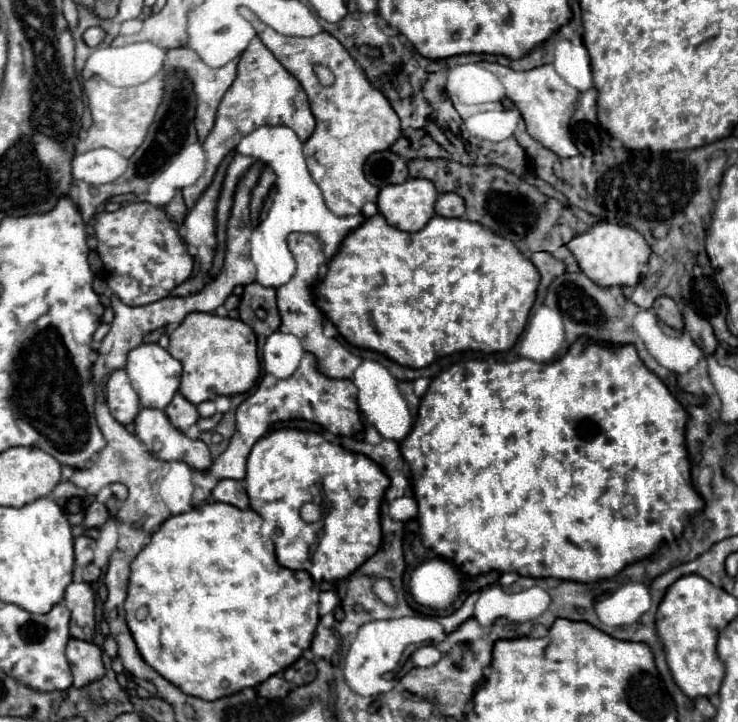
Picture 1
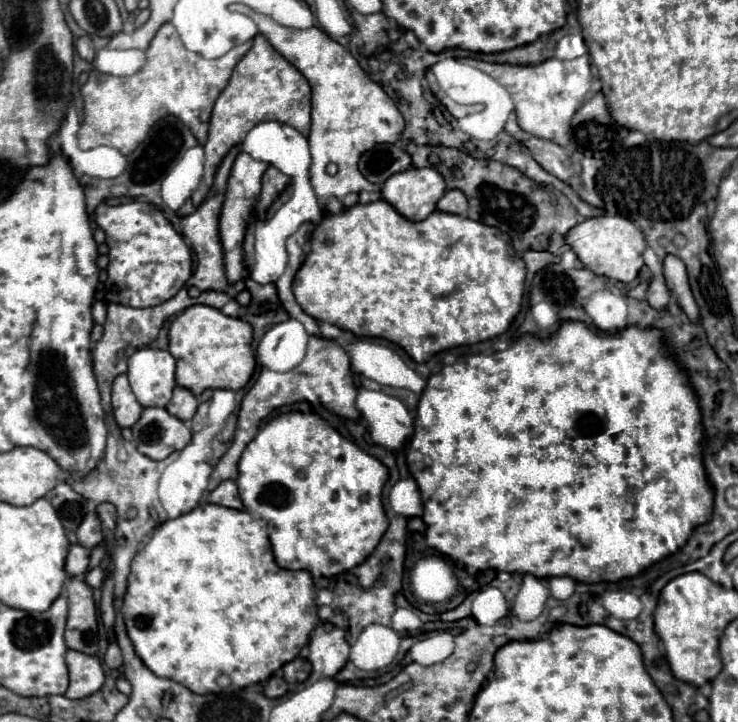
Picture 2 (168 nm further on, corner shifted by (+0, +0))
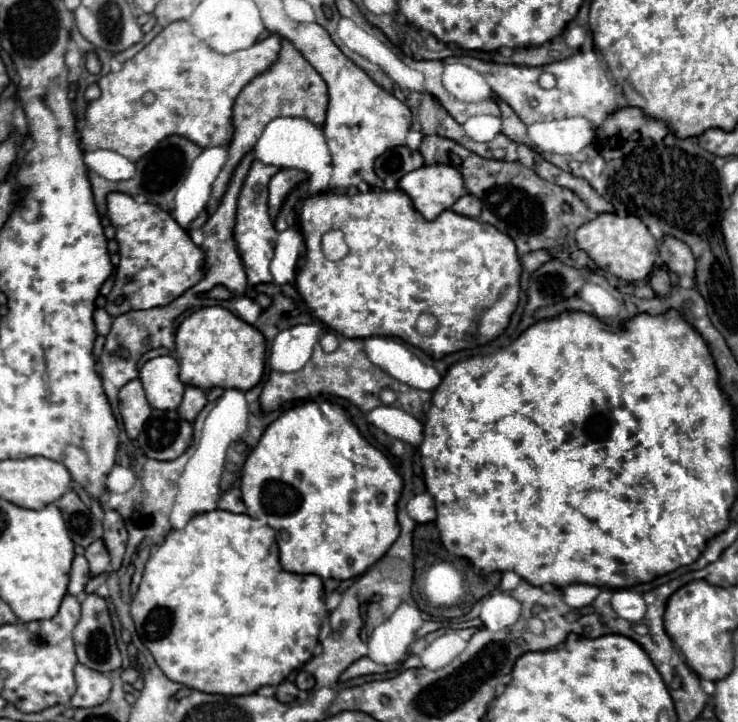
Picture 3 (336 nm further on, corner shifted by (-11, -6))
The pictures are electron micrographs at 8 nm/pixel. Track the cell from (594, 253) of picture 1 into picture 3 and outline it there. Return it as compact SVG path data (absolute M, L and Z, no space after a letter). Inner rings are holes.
M600 213L596 219L584 223L576 231L576 243L580 249L584 249L590 255L590 259L594 259L594 263L600 269L604 269L624 281L644 279L652 271L656 257L658 257L656 239L652 237L648 227L636 215L618 217L616 213Z

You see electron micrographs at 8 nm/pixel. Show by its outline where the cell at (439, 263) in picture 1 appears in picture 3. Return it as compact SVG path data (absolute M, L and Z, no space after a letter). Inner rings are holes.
M370 189L354 195L322 191L302 201L296 219L306 245L304 265L298 271L296 287L314 317L348 339L368 339L374 335L398 337L424 349L430 357L440 359L448 353L476 347L498 337L508 327L518 305L522 265L516 245L508 235L496 231L496 227L488 223L456 215L450 209L440 213L434 221L426 221L400 189ZM330 229L340 229L350 247L348 255L340 261L326 259L320 249L320 239ZM420 313L436 315L438 329L434 335L424 337L416 331L416 319Z

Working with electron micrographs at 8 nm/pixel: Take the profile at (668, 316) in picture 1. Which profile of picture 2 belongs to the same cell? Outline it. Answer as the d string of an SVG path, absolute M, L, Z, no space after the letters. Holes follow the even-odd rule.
M653 277L651 285L647 289L647 301L657 311L667 309L667 305L669 305L669 291L667 291L667 285L665 285L663 277Z

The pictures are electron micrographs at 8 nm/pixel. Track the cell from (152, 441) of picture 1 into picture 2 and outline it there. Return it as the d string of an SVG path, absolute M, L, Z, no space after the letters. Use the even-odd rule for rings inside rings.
M161 407L143 409L141 419L131 427L131 431L135 447L151 459L165 459L173 451L185 449L191 441L191 431L185 423Z

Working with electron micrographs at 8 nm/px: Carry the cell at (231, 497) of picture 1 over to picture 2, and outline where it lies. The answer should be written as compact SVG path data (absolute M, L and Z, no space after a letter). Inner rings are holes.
M221 481L221 485L217 485L217 489L209 493L209 501L231 509L243 509L235 481Z

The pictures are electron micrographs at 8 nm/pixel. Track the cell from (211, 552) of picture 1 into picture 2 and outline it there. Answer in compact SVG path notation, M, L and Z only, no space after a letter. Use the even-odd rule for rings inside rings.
M205 503L205 505L195 507L193 511L177 517L177 519L169 519L169 521L161 523L155 529L155 533L151 535L149 543L135 555L135 559L131 563L129 585L127 585L125 603L123 603L121 613L123 613L123 619L125 619L129 639L135 647L135 653L145 661L145 665L157 677L173 679L173 681L185 685L189 691L193 691L197 695L207 695L208 693L221 693L228 690L237 691L237 689L243 689L247 685L263 683L277 669L281 669L285 663L293 661L301 653L301 649L309 643L309 633L319 623L319 617L317 617L319 607L315 603L315 597L317 597L317 589L313 585L309 571L289 571L289 569L281 569L275 563L265 521L255 519L247 511L237 511L237 509L229 509L229 507L223 507L223 505Z

